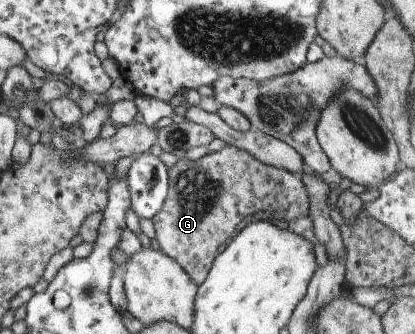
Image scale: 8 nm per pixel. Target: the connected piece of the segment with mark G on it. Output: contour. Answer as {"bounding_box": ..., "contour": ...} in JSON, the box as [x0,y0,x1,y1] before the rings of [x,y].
{"bounding_box":[150,146,308,284],"contour":[[[224,146],[211,149],[203,157],[190,161],[177,159],[167,169],[168,188],[162,207],[150,219],[159,251],[176,261],[195,284],[206,278],[220,245],[238,232],[236,225],[254,213],[276,213],[280,219],[303,219],[308,216],[308,195],[300,179],[290,171],[264,165],[242,149]]]}

